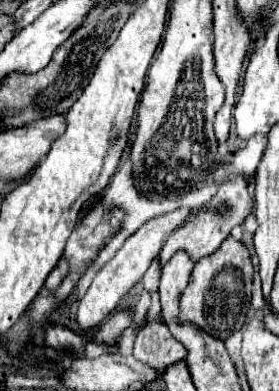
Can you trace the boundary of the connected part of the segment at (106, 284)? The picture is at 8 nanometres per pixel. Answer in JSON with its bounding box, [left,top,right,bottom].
[78,208,190,330]

